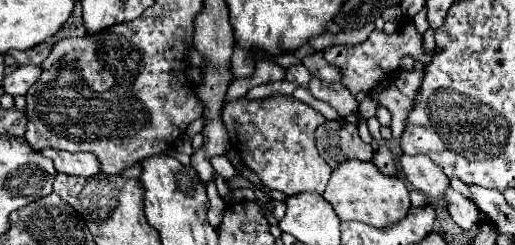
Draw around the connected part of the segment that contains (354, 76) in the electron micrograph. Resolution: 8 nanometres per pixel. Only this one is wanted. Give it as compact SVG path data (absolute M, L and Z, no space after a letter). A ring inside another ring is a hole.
M404 17L400 27L396 29L396 33L388 35L388 33L384 33L384 29L374 29L372 35L366 41L358 43L358 45L348 45L348 47L346 45L334 45L334 47L324 49L324 59L330 65L334 65L334 67L338 67L342 71L342 85L346 89L350 89L350 93L356 95L360 91L370 93L370 89L374 89L378 83L382 83L384 79L392 77L392 73L400 71L402 69L402 65L400 65L402 57L408 55L414 61L420 61L422 65L428 65L436 51L438 49L434 49L432 53L424 51L422 35L416 31L412 19Z

